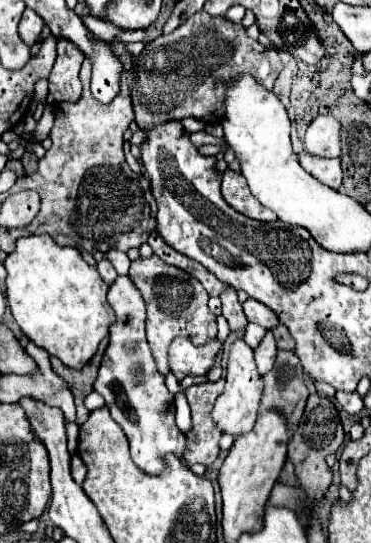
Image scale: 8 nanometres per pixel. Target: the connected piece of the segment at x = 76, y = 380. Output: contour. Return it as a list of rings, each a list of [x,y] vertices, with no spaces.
[[[106,340],[102,342],[102,346],[100,346],[100,350],[96,352],[96,356],[94,356],[80,372],[66,368],[58,358],[50,358],[50,360],[52,360],[52,370],[54,370],[58,376],[62,376],[62,378],[70,384],[74,396],[84,396],[84,398],[86,398],[86,396],[92,392],[92,384],[94,384],[94,380],[96,380],[96,374],[98,374],[98,366],[100,366],[104,348],[106,348]]]

